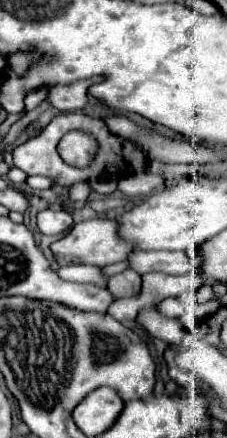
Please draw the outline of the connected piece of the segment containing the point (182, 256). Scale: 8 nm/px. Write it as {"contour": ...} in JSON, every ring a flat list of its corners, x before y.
{"contour":[[195,250,187,258,185,252,131,252,129,258,129,268,135,270,137,274,147,274,147,272,163,272,163,274,187,274,191,270,201,270,201,252]]}

